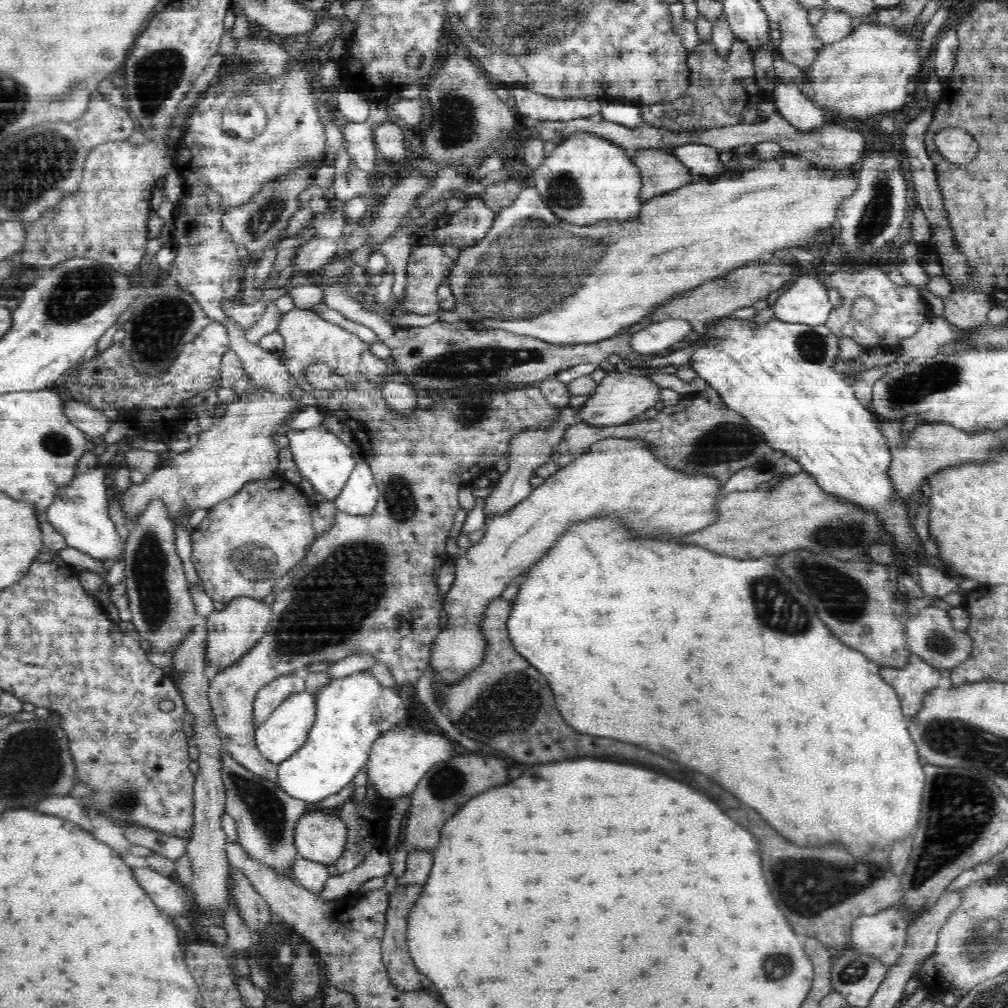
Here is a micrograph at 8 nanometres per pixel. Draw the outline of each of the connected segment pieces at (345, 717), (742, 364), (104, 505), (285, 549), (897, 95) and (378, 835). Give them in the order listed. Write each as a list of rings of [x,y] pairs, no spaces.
[[[352,672],[350,676],[344,678],[334,678],[330,686],[326,686],[316,703],[316,724],[312,726],[306,742],[298,752],[294,752],[290,758],[282,760],[278,764],[278,784],[282,790],[292,798],[299,798],[308,805],[316,805],[319,801],[340,792],[346,788],[354,778],[360,768],[366,764],[367,753],[370,752],[372,742],[378,740],[386,730],[394,729],[394,724],[404,720],[406,710],[402,708],[402,698],[396,694],[390,687],[382,688],[380,683],[376,682],[374,676],[370,674],[360,674]]]
[[[729,317],[722,319],[720,323],[710,323],[709,336],[706,335],[707,340],[702,339],[701,343],[692,344],[691,346],[690,368],[696,372],[697,376],[705,380],[721,396],[722,402],[728,408],[732,408],[734,412],[744,416],[749,424],[760,432],[760,435],[772,449],[781,451],[785,456],[794,459],[802,466],[807,475],[814,476],[815,483],[818,483],[822,490],[834,495],[834,498],[854,503],[855,507],[863,508],[863,511],[874,512],[875,516],[878,516],[879,526],[882,526],[882,530],[883,526],[886,526],[892,532],[892,536],[898,538],[898,546],[900,548],[904,548],[906,552],[912,552],[914,556],[916,554],[920,556],[920,540],[914,534],[914,530],[908,526],[908,510],[904,510],[904,506],[900,506],[900,504],[892,504],[890,502],[890,496],[894,494],[896,484],[890,482],[890,480],[893,480],[893,478],[890,478],[890,467],[893,466],[893,458],[890,455],[888,443],[886,443],[884,435],[877,427],[873,413],[868,412],[865,406],[856,398],[851,384],[844,379],[845,375],[834,371],[836,358],[840,354],[840,349],[838,349],[839,338],[825,324],[811,327],[809,324],[784,323],[775,318],[764,325],[758,325],[754,321],[748,321],[748,319],[730,319]]]
[[[98,467],[87,474],[77,474],[59,492],[54,494],[54,502],[48,508],[46,520],[66,540],[68,548],[75,548],[93,556],[96,560],[116,562],[125,554],[125,542],[118,535],[108,514],[108,501],[111,497],[107,467]]]
[[[279,475],[271,479],[282,479],[282,488],[268,488],[266,480],[248,483],[234,496],[208,509],[200,526],[191,534],[192,562],[201,579],[205,592],[222,603],[229,603],[238,597],[269,600],[274,585],[291,568],[305,560],[306,546],[314,540],[311,502],[302,495],[302,490],[288,483]]]
[[[866,20],[845,40],[818,52],[808,72],[808,84],[800,90],[810,102],[830,108],[838,118],[868,118],[896,108],[903,112],[908,84],[923,68],[918,41],[912,40],[910,32]]]
[[[378,795],[374,800],[368,800],[366,797],[359,801],[350,799],[341,805],[337,811],[338,816],[346,825],[347,836],[342,856],[334,864],[327,866],[329,876],[332,877],[346,874],[346,872],[354,870],[356,866],[360,866],[370,850],[384,849],[385,833],[388,826],[388,804],[385,799]]]

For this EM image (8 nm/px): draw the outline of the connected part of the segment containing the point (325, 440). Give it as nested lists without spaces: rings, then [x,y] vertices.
[[[310,427],[310,430],[289,430],[287,437],[290,442],[288,448],[291,450],[300,475],[308,480],[316,493],[322,494],[328,501],[333,501],[354,471],[355,461],[352,458],[352,450],[340,441],[338,436],[326,432],[324,428]]]

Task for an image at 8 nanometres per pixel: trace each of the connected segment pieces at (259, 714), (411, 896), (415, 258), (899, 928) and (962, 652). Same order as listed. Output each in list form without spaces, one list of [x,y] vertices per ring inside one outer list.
[[[301,673],[286,674],[286,676],[278,676],[276,680],[261,688],[253,704],[254,728],[258,729],[287,696],[304,692],[306,690],[304,681],[304,675]]]
[[[408,884],[406,888],[400,886],[396,890],[396,894],[389,896],[389,906],[386,910],[386,927],[382,940],[381,954],[386,968],[389,969],[389,980],[394,984],[394,988],[402,990],[402,993],[418,993],[422,989],[435,991],[431,980],[428,980],[415,967],[409,954],[409,947],[407,946],[407,917],[410,916],[410,908],[418,900],[421,892],[422,886],[418,886],[417,884]]]
[[[426,244],[420,248],[411,250],[406,265],[406,290],[405,301],[392,300],[394,305],[398,305],[401,309],[406,308],[407,312],[414,314],[436,314],[440,308],[440,299],[438,299],[438,286],[442,282],[446,283],[447,269],[454,264],[455,257],[459,253],[464,253],[465,248],[459,246],[447,246],[447,244]]]
[[[884,909],[854,920],[848,947],[871,955],[886,966],[896,965],[907,946],[908,918],[902,910]]]
[[[924,607],[916,615],[911,615],[910,622],[906,624],[906,638],[911,652],[937,669],[950,670],[957,667],[969,658],[970,651],[973,650],[972,636],[965,631],[956,631],[947,612],[938,607]]]

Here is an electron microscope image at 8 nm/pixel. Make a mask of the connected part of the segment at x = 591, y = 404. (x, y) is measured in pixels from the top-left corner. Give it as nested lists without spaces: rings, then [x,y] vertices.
[[[607,372],[589,397],[591,399],[579,408],[578,415],[583,422],[598,427],[618,426],[642,418],[648,408],[656,406],[660,400],[660,387],[648,376]]]

